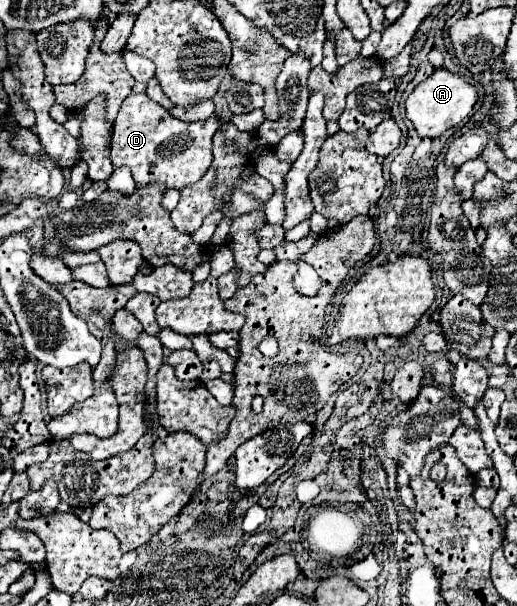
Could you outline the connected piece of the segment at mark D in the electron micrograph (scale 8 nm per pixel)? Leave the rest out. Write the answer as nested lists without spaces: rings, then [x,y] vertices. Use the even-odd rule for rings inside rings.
[[[131,94],[121,104],[113,124],[111,162],[113,166],[127,166],[137,186],[147,186],[147,182],[163,182],[167,188],[181,190],[199,182],[199,178],[203,178],[203,174],[209,170],[213,162],[211,140],[223,124],[225,120],[219,116],[209,118],[209,122],[187,124],[173,118],[147,94]]]

